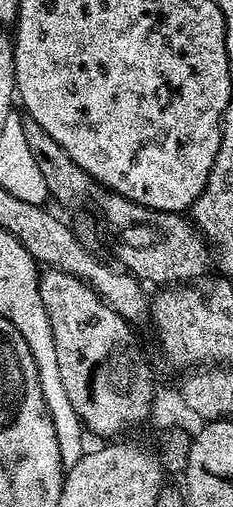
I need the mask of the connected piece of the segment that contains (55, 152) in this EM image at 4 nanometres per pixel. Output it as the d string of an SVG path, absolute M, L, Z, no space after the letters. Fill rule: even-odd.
M26 116L22 118L22 123L28 148L32 148L32 156L36 160L36 165L40 167L40 176L44 176L44 184L48 188L50 198L58 201L66 210L95 210L106 221L107 228L114 233L115 240L122 245L115 248L115 256L135 278L146 284L155 282L155 287L158 288L173 288L179 284L193 283L195 281L193 278L200 277L209 266L212 266L212 251L206 239L185 213L173 214L163 210L153 210L120 196L114 190L107 190L95 178L88 176L88 172L84 172L84 168L80 168L76 160L72 160L72 156L68 156L68 152L64 152L64 148L60 148L56 140L52 140L52 136L48 136L48 132L44 132L40 124L36 124L36 120Z

